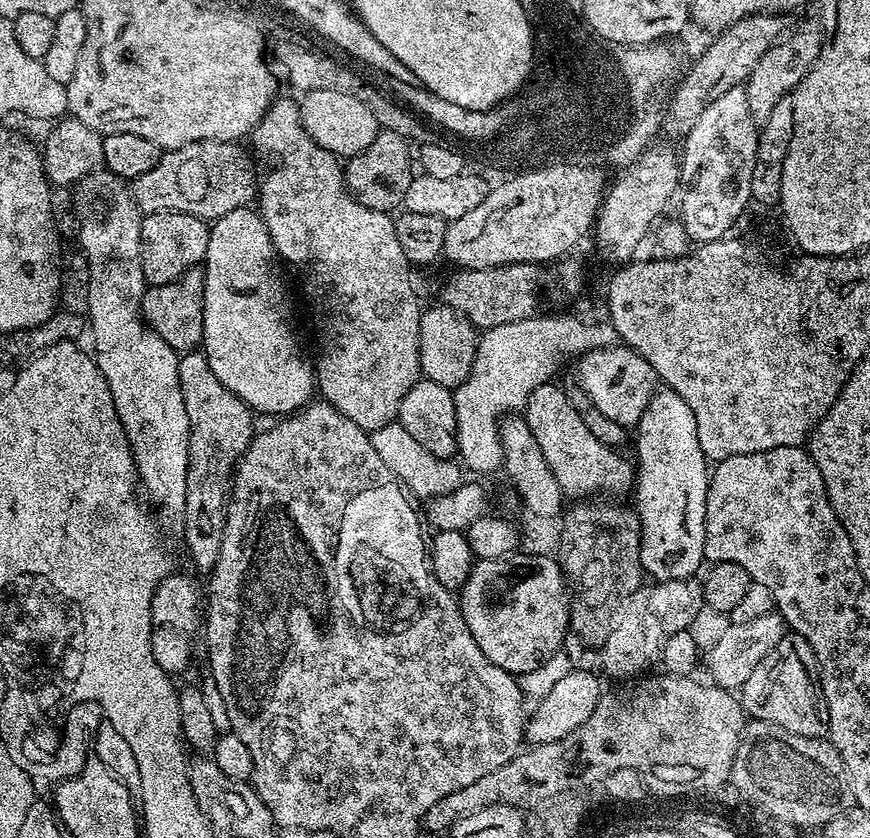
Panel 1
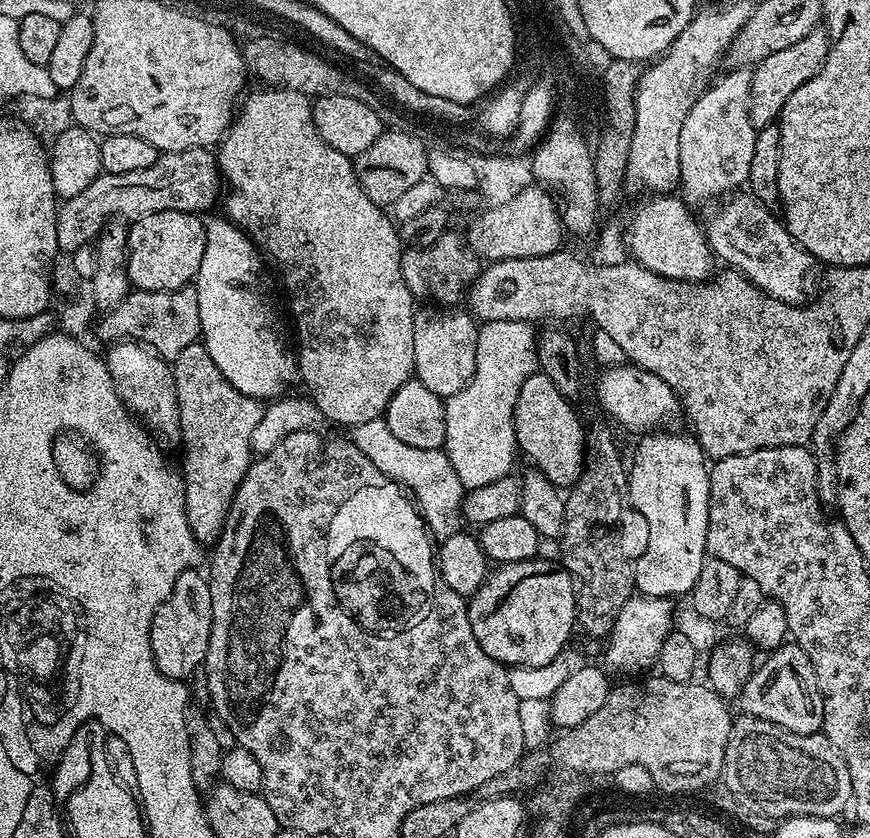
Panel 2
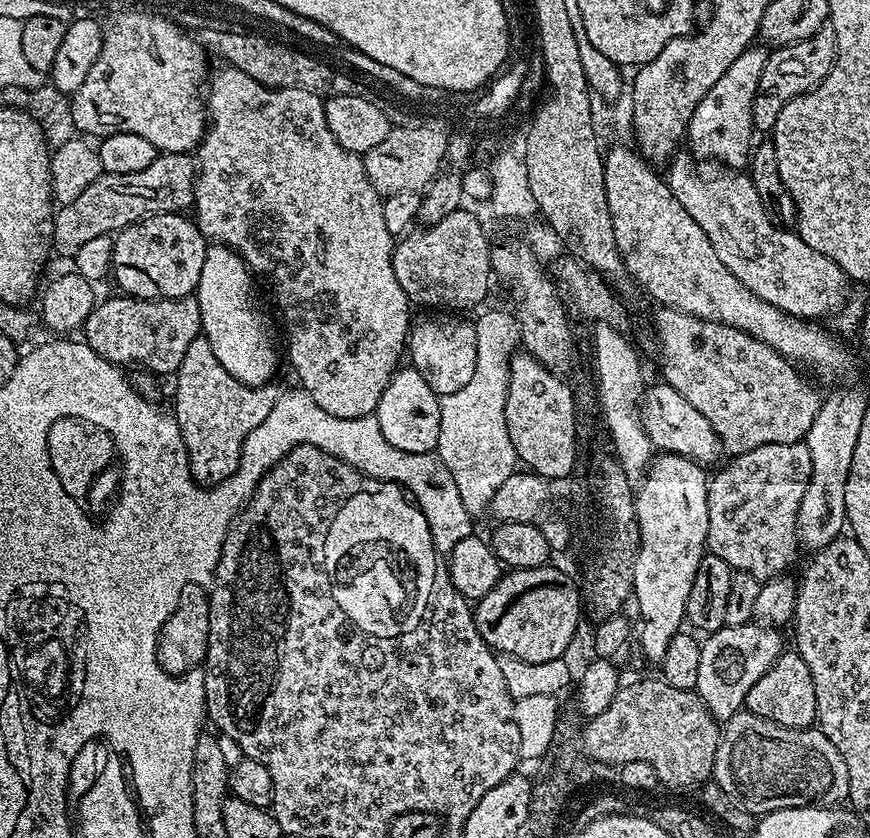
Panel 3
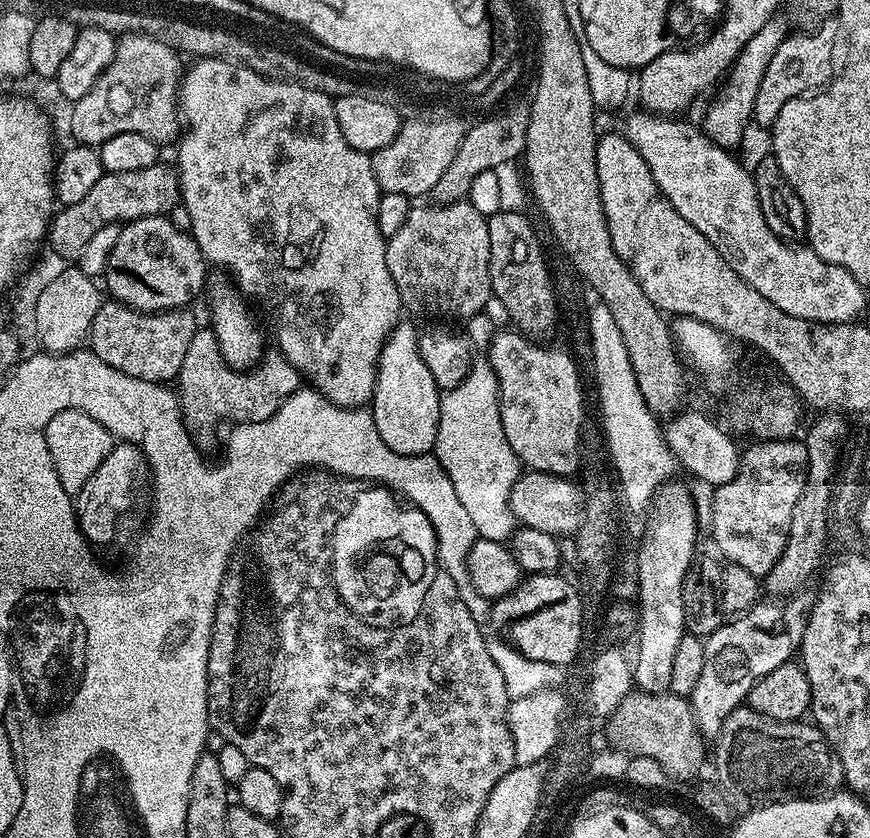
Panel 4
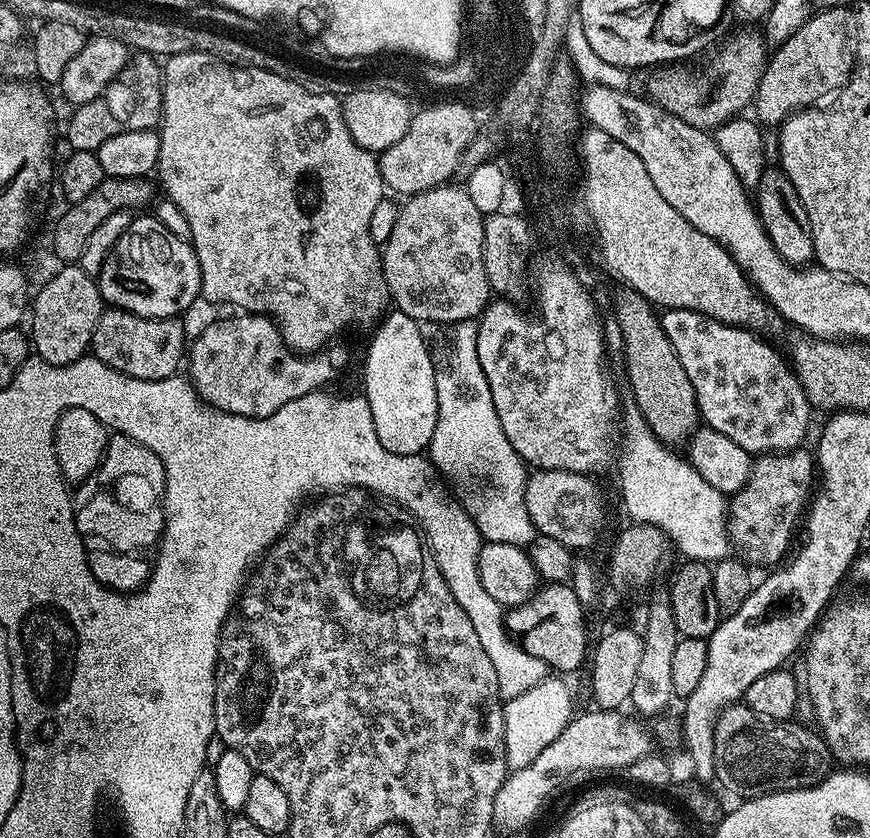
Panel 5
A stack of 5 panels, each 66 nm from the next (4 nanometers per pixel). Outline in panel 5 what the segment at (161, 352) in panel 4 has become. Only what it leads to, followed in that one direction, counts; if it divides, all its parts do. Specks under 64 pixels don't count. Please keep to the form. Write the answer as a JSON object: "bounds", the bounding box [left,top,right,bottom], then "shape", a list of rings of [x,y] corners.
{"bounds":[91,307,186,380],"shape":[[[105,307],[104,313],[98,318],[98,326],[94,326],[91,355],[96,356],[106,366],[110,366],[130,378],[142,378],[143,380],[170,378],[181,371],[186,360],[186,340],[184,344],[184,328],[179,324],[180,322],[176,318],[170,320],[142,318],[129,312],[123,312],[120,308]]]}

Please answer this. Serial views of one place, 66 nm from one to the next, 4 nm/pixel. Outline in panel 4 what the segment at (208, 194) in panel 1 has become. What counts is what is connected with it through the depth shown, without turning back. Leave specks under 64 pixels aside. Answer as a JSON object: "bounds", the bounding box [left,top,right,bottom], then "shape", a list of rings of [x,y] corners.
{"bounds":[46,162,180,262],"shape":[[[164,162],[146,166],[146,170],[130,170],[130,174],[105,172],[86,193],[86,198],[63,205],[53,215],[46,240],[62,258],[76,262],[82,254],[82,246],[86,246],[86,242],[90,242],[90,238],[94,238],[94,234],[98,234],[102,226],[140,220],[144,216],[163,216],[171,213],[171,208],[180,203],[179,175],[175,167],[168,165],[167,168]]]}

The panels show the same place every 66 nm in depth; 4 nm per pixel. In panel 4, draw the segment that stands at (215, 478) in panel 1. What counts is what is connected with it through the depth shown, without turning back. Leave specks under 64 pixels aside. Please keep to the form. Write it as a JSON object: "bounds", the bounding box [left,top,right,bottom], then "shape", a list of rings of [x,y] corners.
{"bounds":[179,326,302,438],"shape":[[[200,326],[186,350],[186,358],[182,358],[179,384],[180,413],[184,415],[184,425],[193,437],[201,438],[210,435],[212,428],[227,420],[247,422],[270,418],[288,396],[294,395],[301,388],[302,377],[279,350],[261,356],[260,363],[247,370],[232,368],[220,353],[218,338],[211,327]]]}

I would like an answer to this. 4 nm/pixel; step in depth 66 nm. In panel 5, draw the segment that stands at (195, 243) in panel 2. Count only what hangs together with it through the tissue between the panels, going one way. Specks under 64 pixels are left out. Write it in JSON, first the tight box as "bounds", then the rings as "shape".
{"bounds":[98,215,201,320],"shape":[[[137,215],[132,225],[118,238],[118,242],[112,248],[111,254],[106,258],[98,277],[100,296],[105,305],[120,308],[123,312],[129,312],[142,318],[154,318],[155,320],[170,320],[179,317],[179,312],[184,312],[197,299],[201,299],[200,267],[196,251],[191,243],[183,235],[171,232],[160,220],[152,216]]]}

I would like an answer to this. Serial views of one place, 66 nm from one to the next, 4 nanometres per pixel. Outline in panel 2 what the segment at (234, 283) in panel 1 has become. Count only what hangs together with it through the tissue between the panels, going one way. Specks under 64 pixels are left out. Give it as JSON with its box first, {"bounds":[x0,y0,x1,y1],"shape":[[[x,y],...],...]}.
{"bounds":[194,218,298,402],"shape":[[[227,218],[208,220],[206,224],[206,250],[202,254],[202,266],[198,266],[198,274],[194,287],[198,294],[198,318],[202,343],[210,358],[214,358],[214,366],[222,370],[226,382],[234,386],[234,390],[242,390],[250,398],[261,402],[272,402],[283,397],[292,383],[298,380],[298,360],[288,349],[288,340],[284,337],[284,328],[276,324],[276,312],[272,309],[272,296],[264,285],[264,264],[256,253],[253,237],[243,228],[239,228]]]}

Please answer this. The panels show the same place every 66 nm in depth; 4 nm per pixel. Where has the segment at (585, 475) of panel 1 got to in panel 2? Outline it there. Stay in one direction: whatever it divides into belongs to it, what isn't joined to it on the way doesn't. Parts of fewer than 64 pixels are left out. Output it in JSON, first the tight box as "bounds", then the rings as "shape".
{"bounds":[513,374,585,486],"shape":[[[533,374],[522,382],[517,405],[513,410],[513,428],[516,447],[533,460],[539,473],[550,483],[572,486],[584,469],[585,429],[572,409],[573,401],[558,392],[554,382],[546,375]]]}

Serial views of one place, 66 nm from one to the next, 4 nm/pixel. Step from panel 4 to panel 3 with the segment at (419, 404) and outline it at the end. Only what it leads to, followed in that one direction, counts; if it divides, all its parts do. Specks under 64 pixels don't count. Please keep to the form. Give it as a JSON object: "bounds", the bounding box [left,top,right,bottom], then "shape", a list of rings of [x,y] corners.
{"bounds":[374,366,440,454],"shape":[[[401,366],[390,378],[374,415],[390,446],[410,454],[436,452],[439,442],[440,399],[413,366]]]}

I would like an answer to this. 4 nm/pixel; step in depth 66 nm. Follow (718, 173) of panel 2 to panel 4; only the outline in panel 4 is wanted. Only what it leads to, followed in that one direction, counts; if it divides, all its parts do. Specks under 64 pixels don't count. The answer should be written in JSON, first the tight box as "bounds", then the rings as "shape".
{"bounds":[702,14,790,149],"shape":[[[777,14],[772,17],[750,42],[738,54],[738,58],[732,63],[726,79],[723,81],[724,89],[716,96],[716,101],[708,108],[704,116],[702,131],[720,148],[735,149],[735,144],[744,136],[748,124],[753,123],[752,107],[754,98],[758,98],[758,86],[762,86],[762,74],[766,74],[766,66],[770,66],[770,58],[778,54],[778,46],[790,35],[790,24],[783,15]]]}

